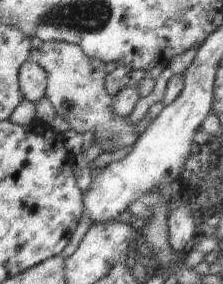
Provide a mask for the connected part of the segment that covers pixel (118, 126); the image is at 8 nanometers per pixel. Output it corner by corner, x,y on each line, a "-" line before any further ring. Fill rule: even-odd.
42,42
38,43
37,55
32,60
40,65
47,74
47,87
44,97
55,108
56,115
70,125
70,130
79,132
92,131
95,137
93,151
85,153
87,161
93,163
97,155
105,151
105,144
112,143
115,151
121,147
133,145
137,141
137,124
132,124
127,118
114,116
110,96
104,88
106,78
105,62
91,59
77,44
67,42

